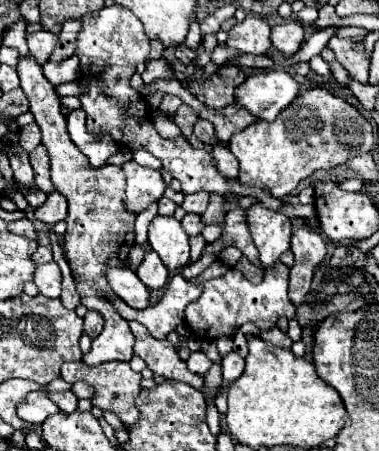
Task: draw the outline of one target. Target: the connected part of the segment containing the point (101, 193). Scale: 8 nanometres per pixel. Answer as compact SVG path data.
M21 58L17 66L21 88L25 96L29 98L31 112L35 114L35 122L39 124L43 132L43 146L49 152L51 158L51 180L67 198L69 214L67 214L67 234L65 234L65 254L73 272L73 278L77 282L77 292L81 296L81 303L88 310L96 310L105 318L103 332L93 340L91 352L83 356L85 364L97 366L101 362L121 360L129 362L133 356L133 344L135 338L131 334L129 322L123 320L117 312L117 308L107 300L111 292L111 286L105 278L107 266L129 266L129 250L135 242L135 212L127 210L125 206L125 176L121 172L121 166L101 166L93 168L89 160L85 160L85 154L79 152L79 148L69 140L67 132L67 120L61 114L59 98L55 94L53 84L43 76L41 66L35 64L35 60Z

